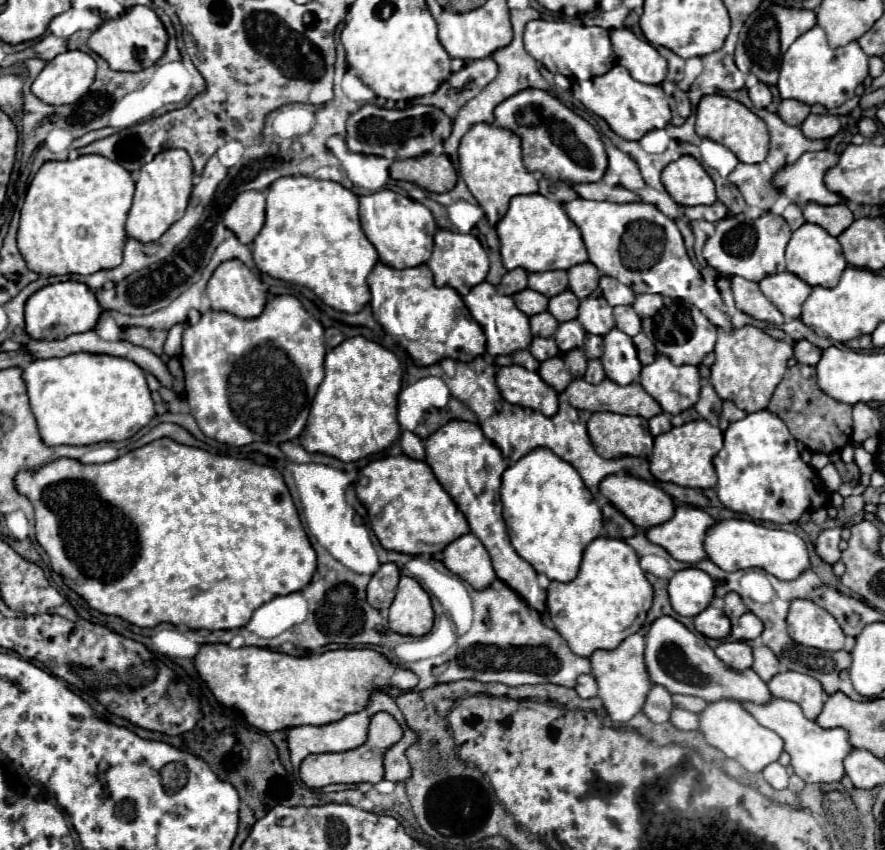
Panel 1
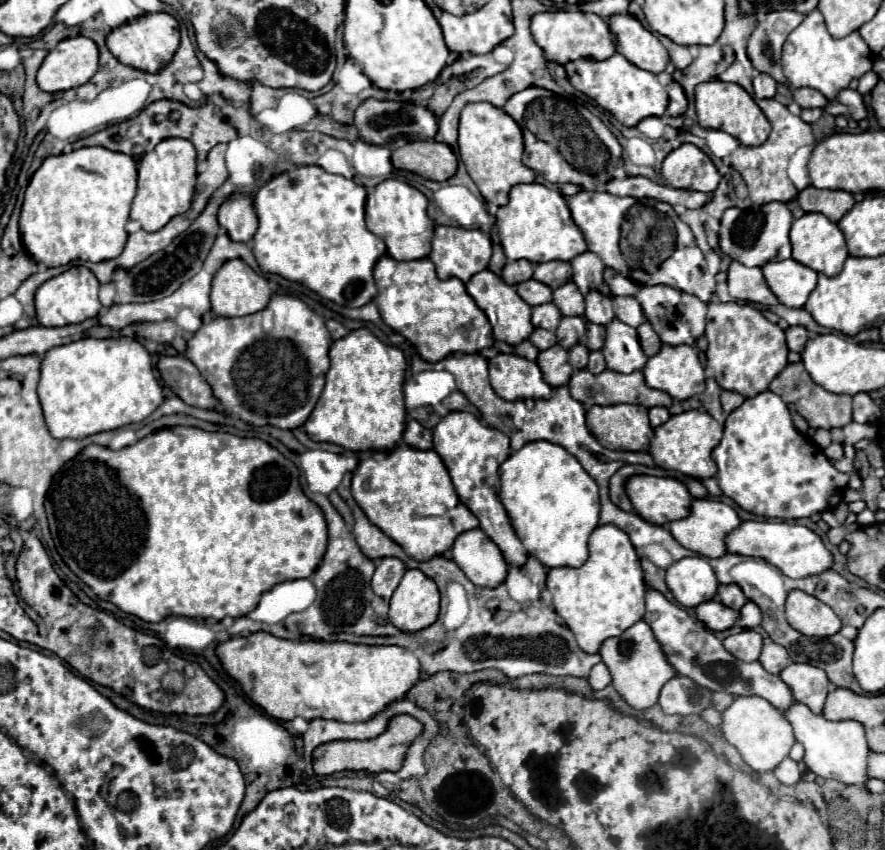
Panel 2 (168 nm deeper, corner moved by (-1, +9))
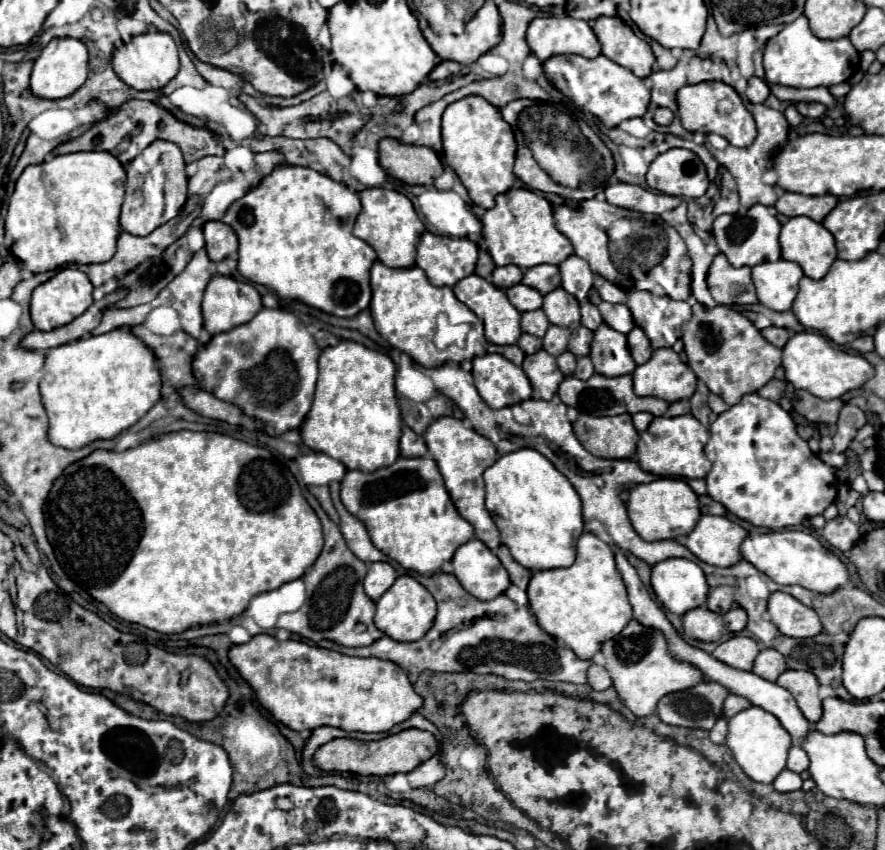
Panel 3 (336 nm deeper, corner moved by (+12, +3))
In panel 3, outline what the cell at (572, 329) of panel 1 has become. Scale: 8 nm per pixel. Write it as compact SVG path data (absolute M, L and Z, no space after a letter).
M550 326L546 336L542 338L544 350L548 350L548 354L552 354L552 356L560 356L568 346L568 338L570 338L570 332L566 328Z

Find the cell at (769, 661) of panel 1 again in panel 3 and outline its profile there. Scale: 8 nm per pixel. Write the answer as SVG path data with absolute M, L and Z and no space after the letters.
M768 648L768 650L762 650L758 656L756 656L756 662L754 662L754 668L752 672L762 676L764 680L770 680L770 682L776 682L776 678L786 670L786 662L784 662L784 656L778 654L776 650Z

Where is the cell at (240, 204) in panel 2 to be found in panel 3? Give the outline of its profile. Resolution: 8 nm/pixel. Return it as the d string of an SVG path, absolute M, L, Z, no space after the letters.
M214 220L206 222L202 230L206 238L206 252L212 260L224 260L238 250L238 238L228 224Z

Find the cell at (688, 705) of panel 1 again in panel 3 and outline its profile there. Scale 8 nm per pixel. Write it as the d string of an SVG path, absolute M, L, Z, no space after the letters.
M728 696L726 700L724 700L724 710L722 710L722 714L724 714L724 718L732 718L734 714L738 714L740 710L744 710L744 708L748 708L748 706L752 706L746 698L740 698L740 696Z

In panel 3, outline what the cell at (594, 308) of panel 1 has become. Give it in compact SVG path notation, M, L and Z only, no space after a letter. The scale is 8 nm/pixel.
M590 302L580 304L580 314L582 314L582 318L580 318L582 326L586 326L590 330L596 330L602 324L602 316L600 316L598 308L594 304L590 304Z

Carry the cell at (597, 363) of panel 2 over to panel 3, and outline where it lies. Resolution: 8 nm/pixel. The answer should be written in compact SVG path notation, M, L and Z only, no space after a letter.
M588 356L578 358L578 368L576 368L574 376L576 376L576 378L580 378L580 380L588 380L592 374L594 374L594 366L592 366L590 358L588 358Z

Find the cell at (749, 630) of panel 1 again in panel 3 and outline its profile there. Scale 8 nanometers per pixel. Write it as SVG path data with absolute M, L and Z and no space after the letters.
M734 606L732 610L728 610L724 614L724 622L728 626L730 632L740 632L746 628L746 620L748 620L748 614L740 608L740 606Z

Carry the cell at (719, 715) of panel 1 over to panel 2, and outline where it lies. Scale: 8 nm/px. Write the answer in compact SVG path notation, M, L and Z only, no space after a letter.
M737 696L735 702L723 712L723 724L719 728L727 742L733 744L741 752L743 760L759 774L773 772L781 760L789 756L789 750L795 744L793 728L785 714L759 696Z

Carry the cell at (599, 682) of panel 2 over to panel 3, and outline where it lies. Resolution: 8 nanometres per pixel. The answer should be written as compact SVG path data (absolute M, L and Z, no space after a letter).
M592 664L588 668L588 684L594 688L594 690L606 690L612 686L612 680L608 676L608 672L602 668L602 666L596 666Z

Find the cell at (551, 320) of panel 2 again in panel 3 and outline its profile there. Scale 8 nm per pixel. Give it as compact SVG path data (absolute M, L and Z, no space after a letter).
M532 310L532 312L522 312L522 332L526 334L532 334L532 336L538 336L542 338L548 330L550 322L544 314L544 310Z

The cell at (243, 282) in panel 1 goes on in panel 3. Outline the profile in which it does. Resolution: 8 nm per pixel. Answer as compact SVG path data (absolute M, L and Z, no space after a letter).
M218 274L208 282L204 292L204 328L210 334L232 330L250 322L260 308L262 300L252 284Z

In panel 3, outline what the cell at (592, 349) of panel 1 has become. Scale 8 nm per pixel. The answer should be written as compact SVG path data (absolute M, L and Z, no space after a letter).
M584 326L576 328L570 336L570 344L568 344L568 350L574 354L574 356L588 356L590 354L590 344L592 344L592 332Z

